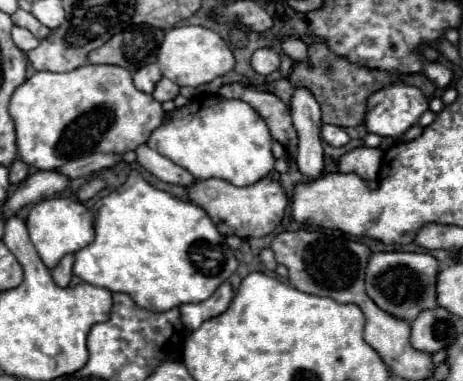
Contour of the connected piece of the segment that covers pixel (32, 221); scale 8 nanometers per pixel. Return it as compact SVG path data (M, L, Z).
M70 197L40 201L32 207L30 215L26 217L26 223L30 231L30 241L34 243L40 259L48 269L54 269L66 253L78 253L80 249L84 249L84 245L88 245L94 237L92 213L80 201L74 201Z

